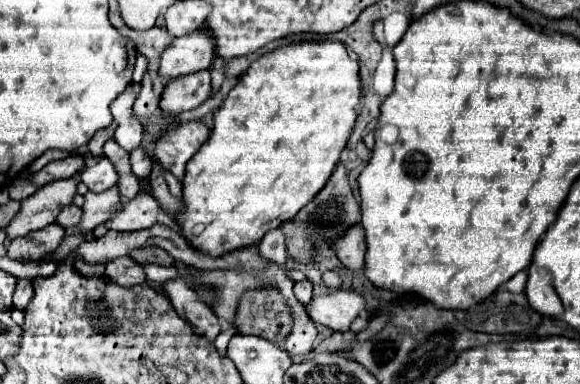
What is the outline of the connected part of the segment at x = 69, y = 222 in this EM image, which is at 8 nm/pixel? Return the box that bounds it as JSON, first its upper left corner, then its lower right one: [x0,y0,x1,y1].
[56,204,82,230]

